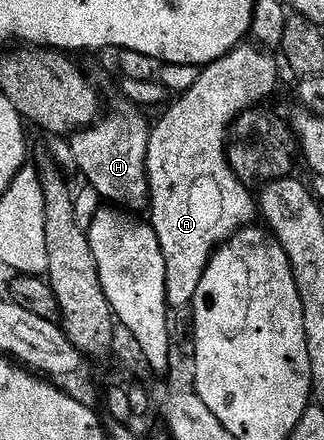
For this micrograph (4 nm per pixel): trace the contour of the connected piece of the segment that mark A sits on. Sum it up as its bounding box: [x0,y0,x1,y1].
[145,44,277,307]

